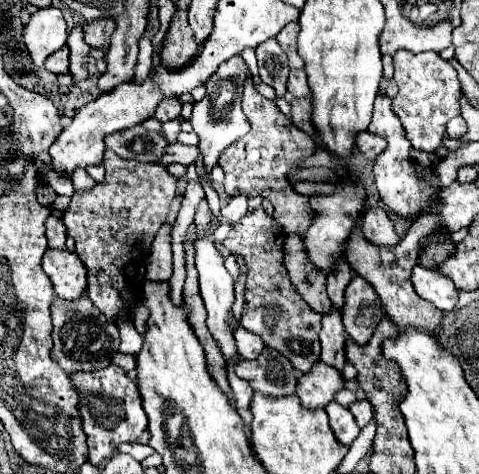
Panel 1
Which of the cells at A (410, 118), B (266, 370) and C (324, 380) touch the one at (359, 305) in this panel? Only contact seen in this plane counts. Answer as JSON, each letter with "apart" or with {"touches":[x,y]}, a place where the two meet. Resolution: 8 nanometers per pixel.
{"A":"apart","B":"apart","C":"apart"}

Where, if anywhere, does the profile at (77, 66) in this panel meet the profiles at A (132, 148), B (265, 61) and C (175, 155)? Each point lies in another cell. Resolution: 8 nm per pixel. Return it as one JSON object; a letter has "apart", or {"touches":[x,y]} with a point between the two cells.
{"A":"apart","B":"apart","C":"apart"}

